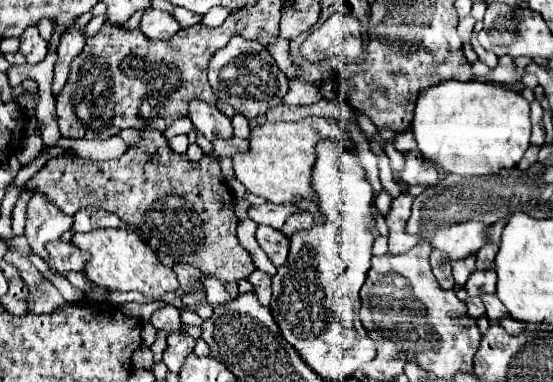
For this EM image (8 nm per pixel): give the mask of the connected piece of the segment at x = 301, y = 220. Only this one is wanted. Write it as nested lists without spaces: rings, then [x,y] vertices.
[[[296,211],[296,213],[292,213],[292,215],[288,217],[282,233],[284,233],[286,237],[290,237],[290,235],[292,235],[294,231],[298,231],[300,227],[310,227],[312,221],[314,221],[314,219],[312,219],[312,215],[310,215],[308,211]]]

